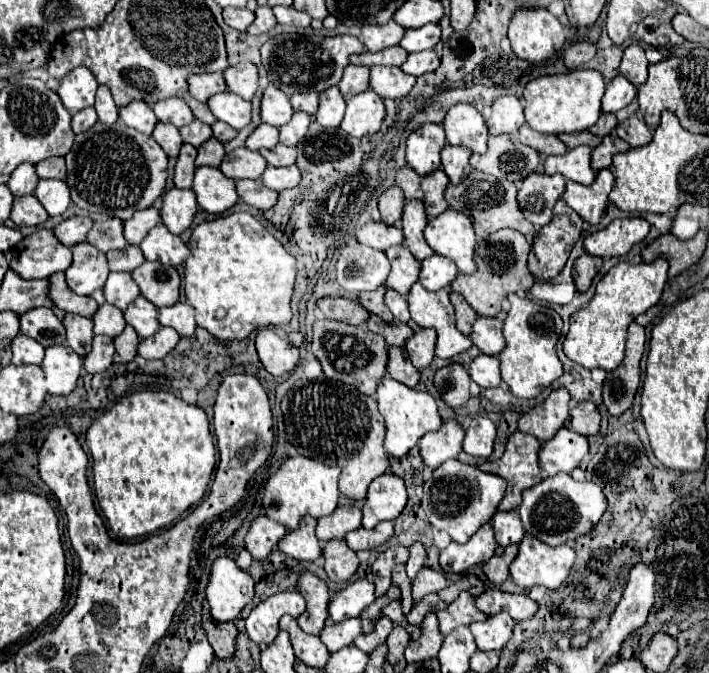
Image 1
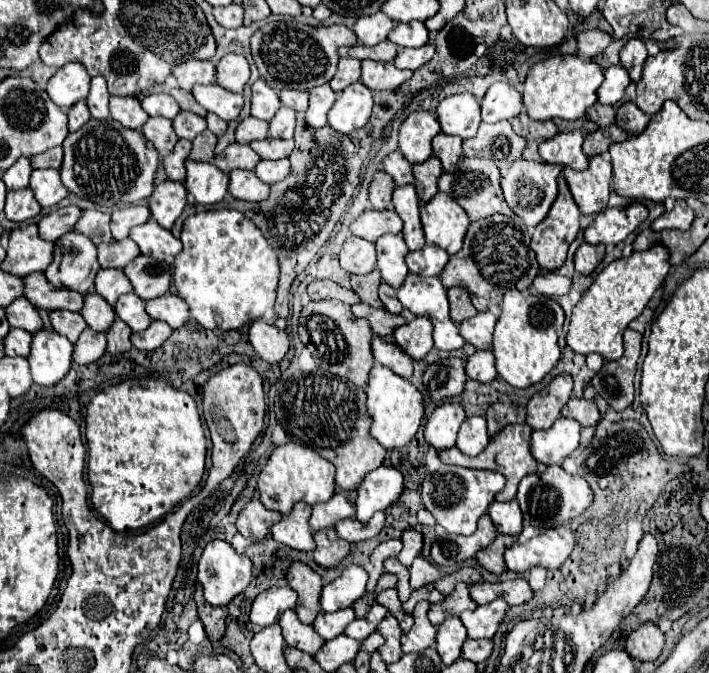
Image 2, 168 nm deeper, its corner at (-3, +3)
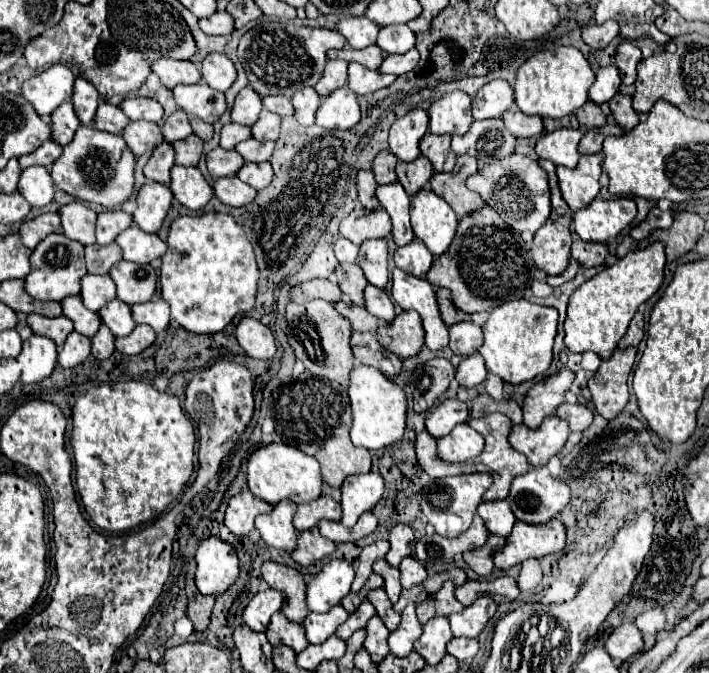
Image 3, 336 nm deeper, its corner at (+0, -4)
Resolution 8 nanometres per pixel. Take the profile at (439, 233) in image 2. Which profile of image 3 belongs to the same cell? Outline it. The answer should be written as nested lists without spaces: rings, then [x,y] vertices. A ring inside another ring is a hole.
[[[421,188],[415,196],[411,196],[411,226],[415,236],[429,248],[433,256],[443,254],[455,236],[457,216],[443,202],[443,198],[435,196],[433,190]]]

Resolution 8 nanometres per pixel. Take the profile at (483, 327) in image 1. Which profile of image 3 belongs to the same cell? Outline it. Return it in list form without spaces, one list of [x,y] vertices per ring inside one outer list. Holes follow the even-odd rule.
[[[457,322],[449,326],[449,348],[457,356],[465,358],[473,354],[481,344],[483,344],[483,330],[473,322]]]

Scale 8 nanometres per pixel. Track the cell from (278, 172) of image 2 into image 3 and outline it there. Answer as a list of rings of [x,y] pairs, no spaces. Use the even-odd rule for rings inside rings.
[[[245,162],[237,174],[235,174],[239,180],[243,180],[245,184],[253,186],[255,190],[261,190],[263,186],[267,186],[273,178],[273,170],[271,170],[271,164],[269,162],[259,162],[259,164],[253,164],[253,162]]]

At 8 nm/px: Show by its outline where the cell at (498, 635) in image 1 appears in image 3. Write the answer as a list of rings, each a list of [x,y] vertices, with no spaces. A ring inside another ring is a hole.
[[[489,594],[479,596],[471,606],[465,606],[463,612],[451,614],[449,624],[453,636],[465,636],[465,638],[477,638],[481,630],[485,628],[487,620],[495,614],[497,604]]]

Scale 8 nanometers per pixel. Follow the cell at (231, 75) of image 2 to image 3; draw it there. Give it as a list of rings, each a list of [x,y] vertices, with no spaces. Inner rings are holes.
[[[213,52],[207,54],[201,62],[201,78],[215,90],[225,92],[237,78],[235,74],[235,66],[233,62],[221,54],[221,52]]]

